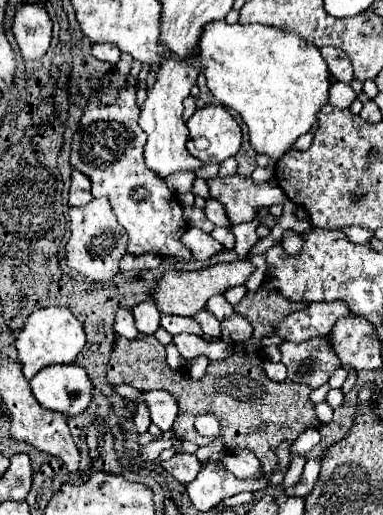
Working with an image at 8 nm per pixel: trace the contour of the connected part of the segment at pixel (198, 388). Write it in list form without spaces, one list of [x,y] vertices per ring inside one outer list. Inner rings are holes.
[[[258,287],[256,291],[250,291],[238,305],[236,305],[236,313],[242,313],[242,317],[246,317],[252,327],[254,327],[254,333],[250,339],[242,341],[242,343],[236,343],[234,345],[234,353],[222,361],[210,361],[208,365],[208,371],[206,375],[200,379],[200,381],[194,381],[188,377],[186,371],[172,371],[168,365],[166,365],[166,347],[162,343],[158,343],[158,339],[154,335],[144,335],[142,339],[136,339],[136,341],[130,341],[130,339],[124,339],[124,337],[118,337],[116,339],[116,345],[114,345],[114,351],[110,355],[110,363],[108,363],[108,381],[112,385],[120,385],[120,383],[128,383],[136,389],[142,389],[142,391],[152,391],[152,389],[164,389],[164,391],[170,391],[176,401],[178,401],[178,417],[174,421],[174,433],[178,439],[184,439],[184,441],[192,441],[196,445],[208,445],[212,441],[212,437],[204,437],[196,431],[194,427],[194,419],[198,415],[212,415],[220,421],[220,433],[226,441],[226,449],[232,451],[232,453],[238,453],[238,451],[252,451],[258,461],[262,463],[262,469],[266,473],[270,473],[276,465],[278,465],[278,457],[276,457],[276,451],[278,451],[278,445],[284,443],[284,441],[290,441],[294,443],[306,429],[320,429],[324,423],[318,419],[316,411],[314,411],[314,403],[310,401],[310,393],[312,393],[312,387],[306,387],[306,385],[298,385],[294,381],[272,381],[264,369],[262,369],[262,363],[264,363],[264,355],[262,355],[262,339],[264,337],[272,337],[274,335],[274,327],[286,319],[290,313],[298,311],[298,309],[304,309],[308,303],[298,303],[298,301],[290,301],[286,297],[280,295],[280,291],[270,291],[266,287]]]

